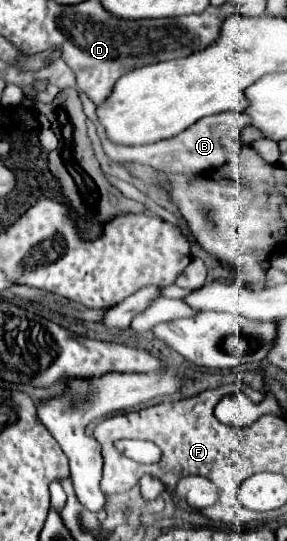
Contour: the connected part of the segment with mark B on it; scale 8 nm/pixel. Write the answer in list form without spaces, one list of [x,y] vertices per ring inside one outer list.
[[[81,93],[81,101],[83,101],[83,109],[85,115],[93,121],[93,125],[97,127],[97,135],[103,141],[103,151],[111,157],[111,161],[115,163],[125,163],[125,161],[133,161],[133,163],[143,163],[143,165],[151,165],[163,171],[171,171],[171,173],[195,173],[195,171],[205,171],[205,169],[215,169],[221,167],[227,161],[227,147],[225,143],[231,139],[229,131],[235,131],[237,135],[249,125],[249,115],[245,113],[219,113],[219,115],[211,115],[211,117],[203,117],[199,119],[193,127],[181,131],[179,135],[165,139],[165,141],[157,141],[151,145],[139,145],[139,147],[123,147],[123,145],[113,145],[97,115],[95,115],[95,105]]]

